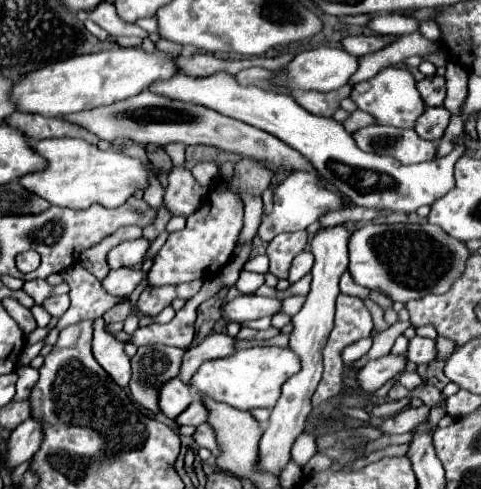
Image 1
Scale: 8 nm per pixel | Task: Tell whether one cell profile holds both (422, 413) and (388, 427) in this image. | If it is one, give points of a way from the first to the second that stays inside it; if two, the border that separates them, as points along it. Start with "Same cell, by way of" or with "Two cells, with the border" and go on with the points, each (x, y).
Same cell, by way of (390, 428)

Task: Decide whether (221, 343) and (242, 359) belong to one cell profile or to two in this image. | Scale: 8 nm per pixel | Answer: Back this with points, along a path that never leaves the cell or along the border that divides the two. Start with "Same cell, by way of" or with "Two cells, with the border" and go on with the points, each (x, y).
Two cells, with the border (188, 385), (188, 381), (192, 378), (192, 373), (195, 373), (204, 361), (226, 358), (227, 356), (234, 354), (236, 351)

